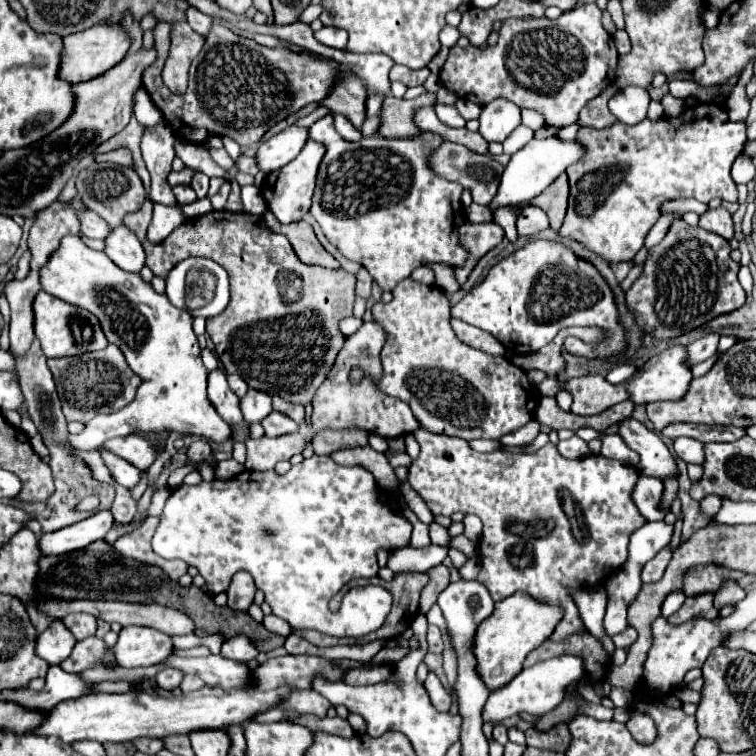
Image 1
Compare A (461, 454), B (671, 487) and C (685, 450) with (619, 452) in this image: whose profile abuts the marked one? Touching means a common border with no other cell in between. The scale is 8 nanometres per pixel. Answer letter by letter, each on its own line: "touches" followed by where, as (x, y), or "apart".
A: touches (617, 460)
B: apart
C: apart

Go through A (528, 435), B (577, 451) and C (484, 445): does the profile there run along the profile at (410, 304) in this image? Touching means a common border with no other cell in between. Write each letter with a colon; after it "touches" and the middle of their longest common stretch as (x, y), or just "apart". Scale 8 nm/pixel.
A: touches (516, 429)
B: apart
C: touches (484, 438)

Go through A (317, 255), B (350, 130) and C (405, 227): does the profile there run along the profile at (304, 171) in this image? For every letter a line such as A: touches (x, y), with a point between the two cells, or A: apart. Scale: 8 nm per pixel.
A: touches (279, 220)
B: apart
C: touches (317, 168)

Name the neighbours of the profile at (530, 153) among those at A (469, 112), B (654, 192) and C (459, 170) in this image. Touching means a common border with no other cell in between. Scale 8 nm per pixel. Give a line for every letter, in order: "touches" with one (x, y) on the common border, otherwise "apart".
A: apart
B: touches (582, 157)
C: touches (498, 186)

